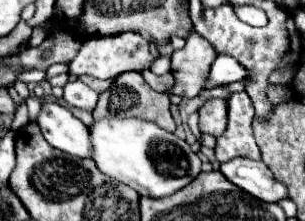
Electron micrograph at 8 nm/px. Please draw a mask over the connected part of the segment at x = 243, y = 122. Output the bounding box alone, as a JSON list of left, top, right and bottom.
[215,91,261,161]

